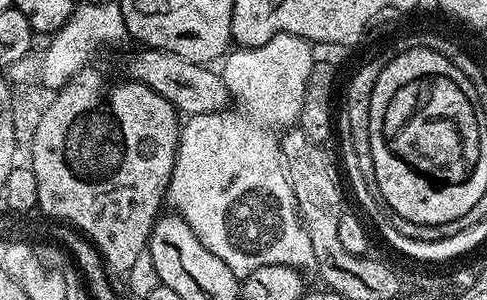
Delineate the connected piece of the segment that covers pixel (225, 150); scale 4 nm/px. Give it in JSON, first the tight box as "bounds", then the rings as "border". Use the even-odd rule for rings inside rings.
{"bounds":[167,33,315,275],"border":[[[276,33],[274,37],[267,43],[262,45],[254,45],[252,47],[237,47],[232,50],[224,58],[223,64],[225,69],[220,70],[223,83],[227,87],[232,104],[238,105],[239,108],[245,109],[245,113],[236,113],[233,107],[222,109],[219,113],[208,113],[207,115],[195,115],[188,118],[181,126],[181,138],[177,144],[177,158],[175,159],[175,167],[173,174],[169,180],[169,192],[167,194],[168,204],[174,205],[176,216],[182,217],[191,227],[191,231],[195,231],[195,235],[199,235],[199,243],[203,243],[203,247],[207,247],[207,251],[211,251],[211,255],[219,255],[219,259],[223,259],[223,263],[227,263],[227,267],[231,267],[231,271],[238,275],[244,275],[255,271],[255,267],[267,267],[268,265],[289,265],[293,269],[302,271],[312,270],[314,268],[313,260],[315,259],[315,251],[311,251],[311,239],[307,239],[307,231],[304,223],[301,222],[301,216],[297,210],[297,200],[291,191],[291,183],[289,176],[285,173],[285,166],[279,160],[279,137],[273,128],[276,125],[285,127],[292,126],[294,122],[301,116],[301,108],[303,107],[303,95],[307,87],[307,79],[311,75],[315,64],[315,56],[313,57],[314,46],[310,42],[305,41],[301,37],[296,37],[290,33]]]}

